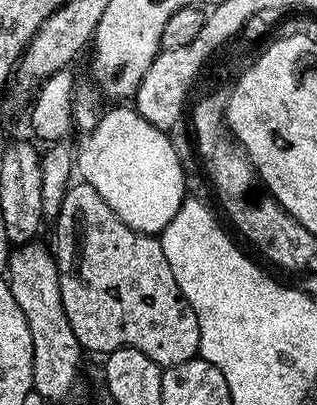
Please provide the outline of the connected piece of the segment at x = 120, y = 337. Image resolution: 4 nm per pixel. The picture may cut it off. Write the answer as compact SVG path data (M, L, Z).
M85 182L71 183L66 189L56 223L60 298L64 298L68 322L87 353L135 348L163 369L199 355L196 314L182 297L157 235L132 230Z

